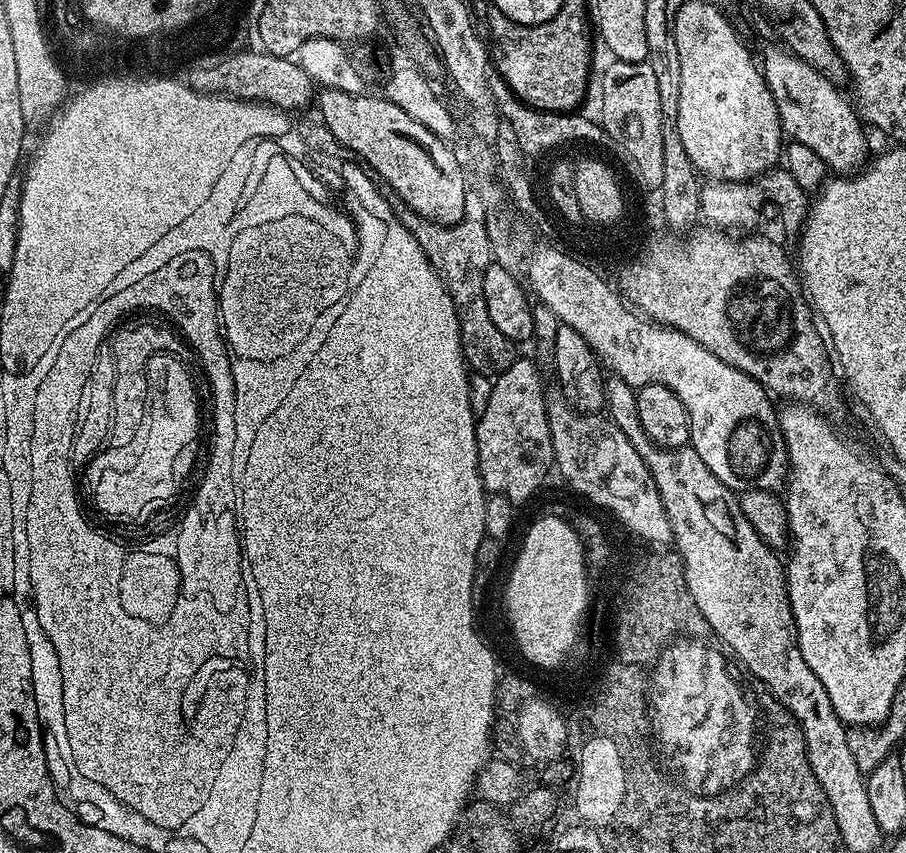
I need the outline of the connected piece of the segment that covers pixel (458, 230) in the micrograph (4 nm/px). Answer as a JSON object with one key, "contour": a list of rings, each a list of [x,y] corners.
{"contour":[[[401,207],[398,215],[402,226],[414,234],[418,246],[426,254],[432,267],[440,273],[444,287],[452,293],[456,307],[455,319],[460,320],[458,339],[463,344],[465,361],[473,373],[499,374],[511,366],[514,344],[503,336],[501,330],[490,320],[483,297],[483,274],[493,261],[490,238],[483,219],[465,218],[458,224],[439,224],[419,216],[412,208]]]}

